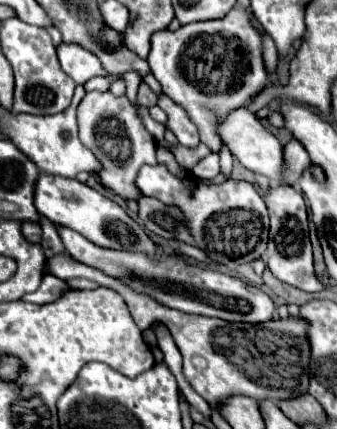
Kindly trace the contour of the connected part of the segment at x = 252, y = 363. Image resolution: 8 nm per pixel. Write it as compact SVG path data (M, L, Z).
M56 255L48 259L50 271L60 279L70 277L86 277L98 281L106 287L118 292L126 302L136 325L146 330L153 322L164 323L176 347L184 359L184 375L192 389L202 395L212 407L218 407L220 399L230 395L246 395L256 401L270 399L274 403L282 399L300 397L308 391L310 381L310 345L306 341L306 321L288 317L276 319L276 329L264 329L264 325L250 323L228 323L222 319L210 319L202 315L188 315L178 309L168 309L147 295L136 293L127 285L114 277L104 275L102 271L82 265L66 255Z

